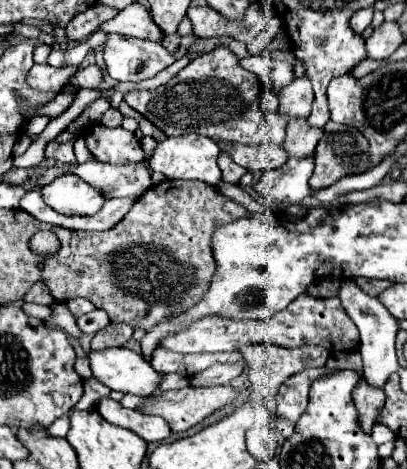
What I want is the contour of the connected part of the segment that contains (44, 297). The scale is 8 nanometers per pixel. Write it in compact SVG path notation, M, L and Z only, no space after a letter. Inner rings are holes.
M36 282L32 286L32 290L24 296L24 300L36 302L36 304L46 304L46 306L50 306L54 302L54 298L50 296L50 290L46 290L46 284L42 284L42 282Z

